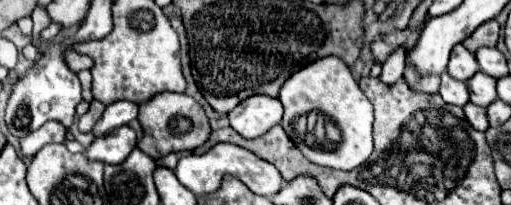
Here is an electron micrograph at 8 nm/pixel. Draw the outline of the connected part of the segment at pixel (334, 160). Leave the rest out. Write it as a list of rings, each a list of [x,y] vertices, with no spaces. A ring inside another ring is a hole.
[[[338,56],[316,60],[306,68],[298,70],[294,76],[290,76],[290,80],[286,80],[278,98],[284,106],[282,126],[288,128],[288,132],[290,132],[288,124],[294,124],[298,116],[308,114],[312,110],[326,114],[340,128],[342,142],[334,150],[324,152],[324,166],[334,170],[354,170],[370,158],[374,150],[372,148],[372,122],[374,122],[372,104],[370,100],[366,100],[364,92],[358,88],[348,66],[342,60],[338,60]]]

